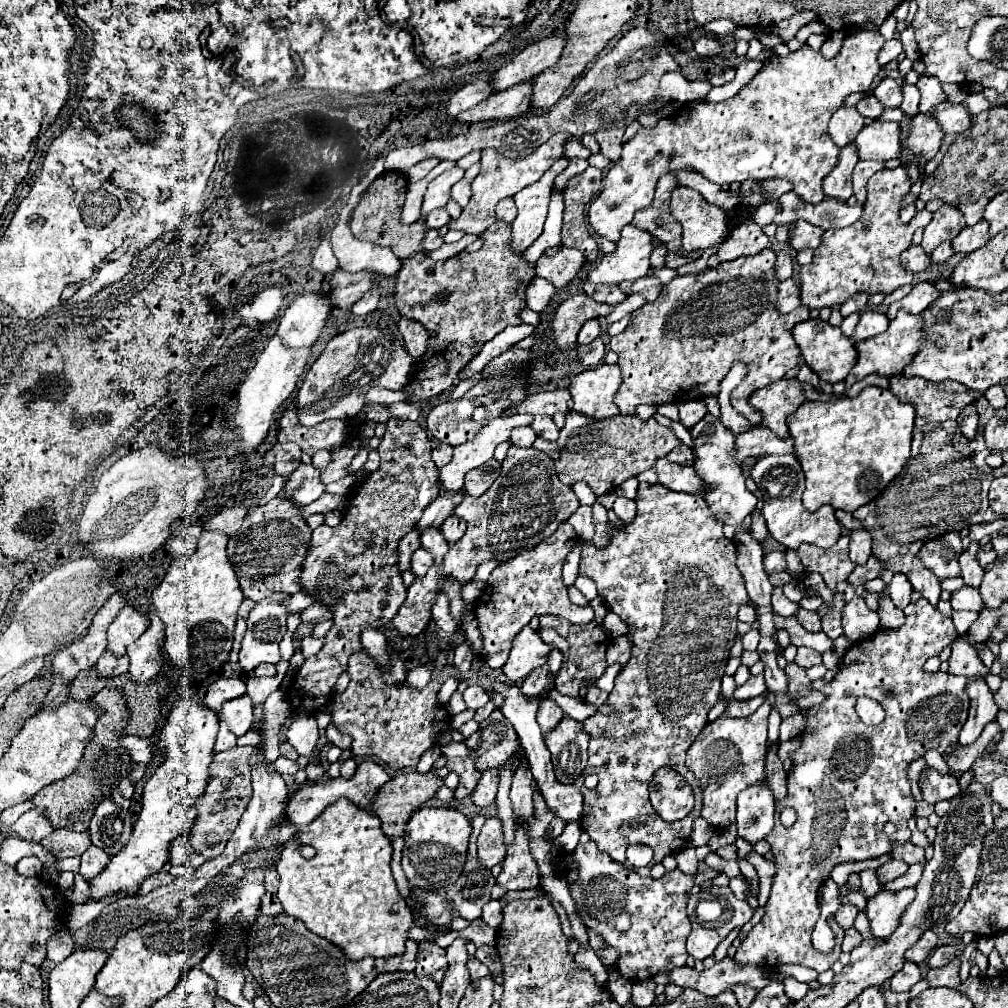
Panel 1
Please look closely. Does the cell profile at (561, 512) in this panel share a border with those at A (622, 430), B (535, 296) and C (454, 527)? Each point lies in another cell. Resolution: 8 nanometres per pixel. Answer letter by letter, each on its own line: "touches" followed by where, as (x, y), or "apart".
A: touches (558, 476)
B: apart
C: touches (465, 529)

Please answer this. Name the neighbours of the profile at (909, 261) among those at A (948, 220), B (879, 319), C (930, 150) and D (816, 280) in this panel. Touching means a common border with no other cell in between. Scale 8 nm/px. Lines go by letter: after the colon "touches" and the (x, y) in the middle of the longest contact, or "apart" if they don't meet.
A: touches (925, 249)
B: apart
C: apart
D: touches (902, 264)

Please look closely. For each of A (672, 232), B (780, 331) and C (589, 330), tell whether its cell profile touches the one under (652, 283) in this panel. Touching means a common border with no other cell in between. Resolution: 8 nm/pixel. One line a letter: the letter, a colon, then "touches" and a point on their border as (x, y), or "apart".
A: apart
B: touches (658, 296)
C: apart

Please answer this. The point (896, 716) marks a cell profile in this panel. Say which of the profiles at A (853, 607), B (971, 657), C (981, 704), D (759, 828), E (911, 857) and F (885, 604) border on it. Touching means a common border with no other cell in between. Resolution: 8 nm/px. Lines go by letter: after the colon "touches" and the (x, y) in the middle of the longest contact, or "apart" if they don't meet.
A: touches (868, 635)
B: touches (958, 675)
C: touches (967, 711)
D: touches (773, 819)
E: touches (897, 842)
F: touches (896, 626)

